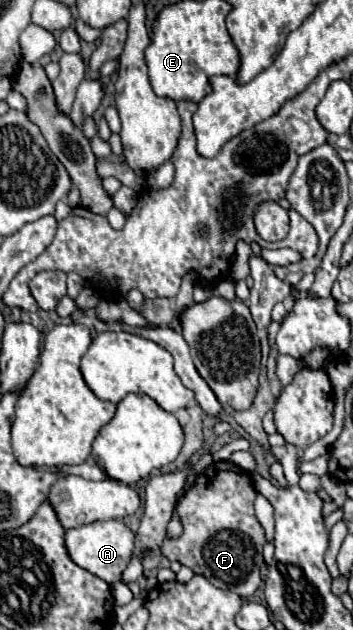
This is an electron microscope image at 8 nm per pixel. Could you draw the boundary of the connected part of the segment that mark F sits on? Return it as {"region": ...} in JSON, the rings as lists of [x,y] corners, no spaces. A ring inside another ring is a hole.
{"region":[[[214,462],[178,502],[184,532],[176,540],[166,538],[162,554],[208,578],[220,590],[232,590],[240,598],[252,596],[262,582],[262,546],[266,542],[264,528],[254,514],[254,500],[256,490],[248,472],[230,462]]]}

